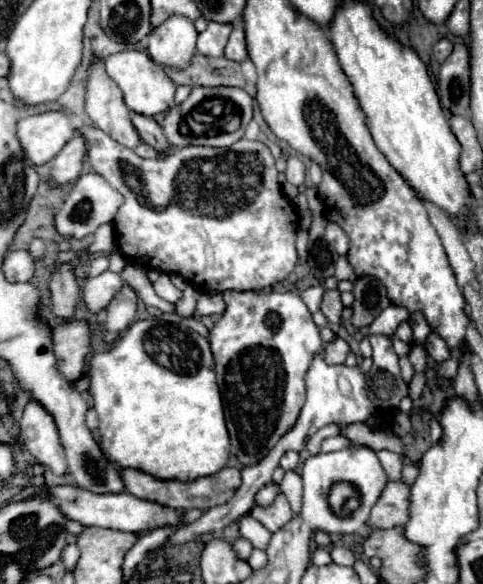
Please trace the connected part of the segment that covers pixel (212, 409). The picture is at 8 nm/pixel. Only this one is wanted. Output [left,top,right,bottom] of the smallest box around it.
[90,318,230,482]

